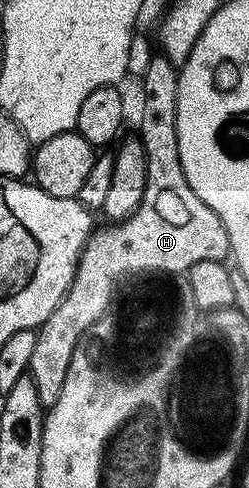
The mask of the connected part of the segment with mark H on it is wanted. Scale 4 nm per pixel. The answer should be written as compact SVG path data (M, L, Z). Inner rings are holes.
M147 92L147 105L144 111L143 124L139 127L139 137L145 146L147 156L152 160L149 164L149 192L143 196L143 205L128 219L128 221L110 225L109 231L98 229L89 243L85 245L85 251L81 254L81 263L77 266L77 275L71 284L69 293L55 308L52 316L41 325L37 335L37 347L35 356L31 356L31 368L29 374L32 375L35 384L38 386L39 396L45 408L53 407L63 395L64 385L67 383L68 373L73 366L73 355L77 353L79 344L88 333L89 329L96 324L103 315L110 313L117 285L128 276L133 274L181 274L188 275L189 270L195 264L204 262L225 262L230 257L229 237L227 228L223 220L214 210L207 208L203 200L191 188L187 180L187 172L178 169L177 190L181 195L173 194L173 186L169 183L169 177L175 170L175 156L179 155L179 144L175 140L161 142L156 146L157 138L161 138L165 133L169 136L176 135L179 124L179 92L175 94L153 94Z

